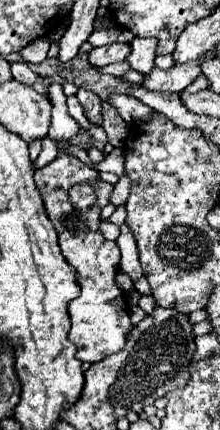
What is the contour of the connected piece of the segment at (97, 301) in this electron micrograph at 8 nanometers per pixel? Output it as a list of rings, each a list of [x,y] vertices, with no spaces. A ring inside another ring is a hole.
[[[59,154],[51,164],[35,170],[35,184],[41,192],[47,216],[57,230],[63,258],[71,268],[75,268],[77,284],[81,288],[79,298],[69,302],[69,316],[71,316],[69,340],[77,346],[77,358],[81,362],[91,364],[99,362],[109,354],[119,352],[125,346],[127,334],[133,328],[129,320],[127,294],[115,286],[115,274],[119,270],[119,248],[115,242],[103,240],[99,236],[101,208],[109,202],[113,186],[103,182],[96,170],[67,154]],[[77,184],[89,184],[95,188],[97,200],[85,212],[75,210],[75,206],[69,200],[69,190]]]

